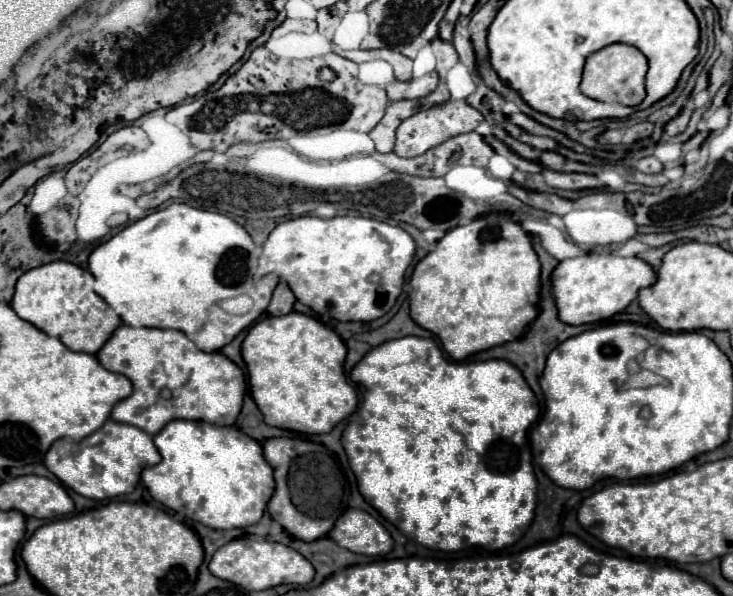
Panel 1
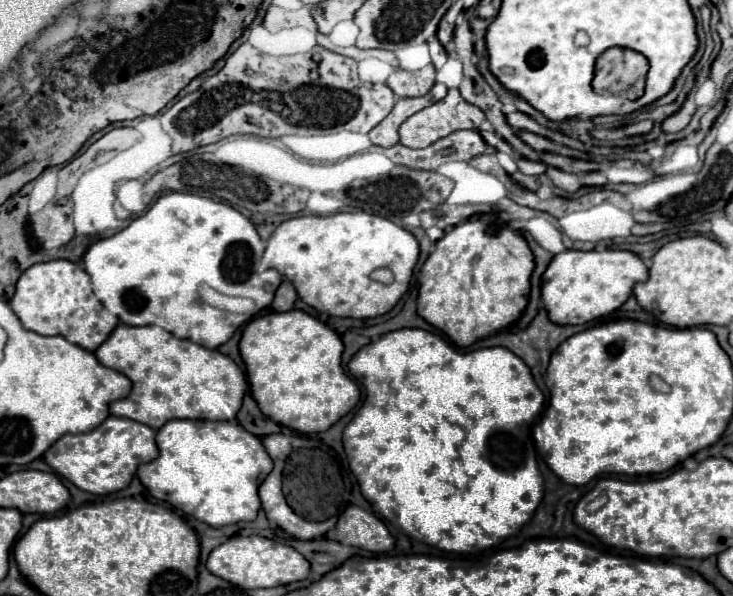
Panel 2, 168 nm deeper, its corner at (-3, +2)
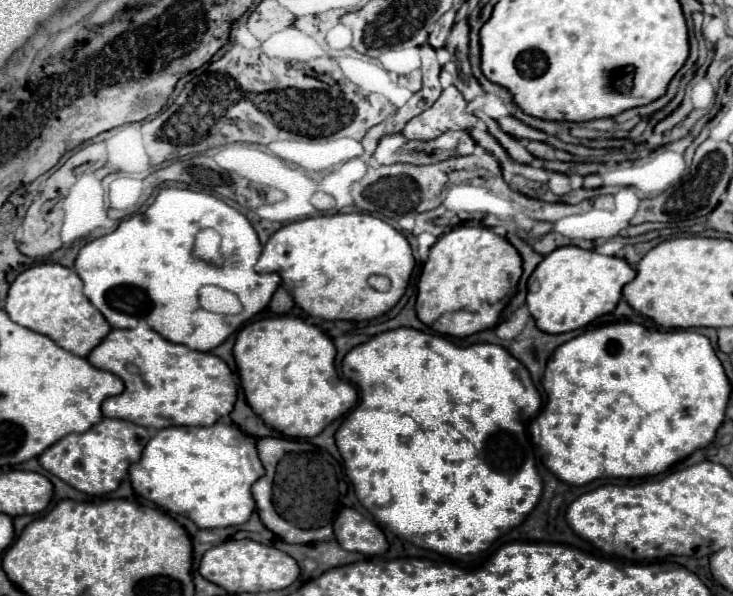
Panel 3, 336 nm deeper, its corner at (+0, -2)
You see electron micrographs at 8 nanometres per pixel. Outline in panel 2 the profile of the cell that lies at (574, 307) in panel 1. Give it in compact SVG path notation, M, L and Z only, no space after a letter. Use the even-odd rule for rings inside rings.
M565 250L553 256L541 276L541 298L553 324L585 324L615 312L631 296L633 284L647 280L643 260L627 250Z

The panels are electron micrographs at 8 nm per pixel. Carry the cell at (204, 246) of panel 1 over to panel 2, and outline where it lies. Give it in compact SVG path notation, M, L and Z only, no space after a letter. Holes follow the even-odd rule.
M171 192L161 196L143 216L131 220L131 224L121 232L91 244L83 256L83 266L85 272L91 276L95 298L123 324L129 326L155 324L165 328L177 338L191 340L205 348L219 348L233 336L233 332L241 324L249 322L259 310L267 308L273 302L279 282L265 282L263 276L259 276L257 272L257 264L261 260L263 250L265 242L259 238L255 226L249 222L249 218L245 218L229 204L189 192ZM201 282L213 286L217 292L223 292L227 296L245 296L255 300L255 310L247 314L231 314L201 304L201 300L197 298L197 286Z

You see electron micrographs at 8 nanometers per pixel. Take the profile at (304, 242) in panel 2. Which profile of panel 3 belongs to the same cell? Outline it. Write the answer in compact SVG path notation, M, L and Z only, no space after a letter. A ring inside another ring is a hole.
M334 214L334 216L316 216L290 222L282 226L266 242L262 256L258 258L258 272L278 272L284 288L292 294L294 302L308 314L324 320L345 320L360 322L378 318L386 314L402 298L410 274L414 268L414 256L408 240L402 232L394 230L384 220L370 214ZM382 274L392 282L392 290L378 292L368 286L368 276Z

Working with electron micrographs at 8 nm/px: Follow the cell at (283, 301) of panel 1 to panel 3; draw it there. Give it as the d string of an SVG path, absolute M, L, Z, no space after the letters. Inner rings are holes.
M280 286L270 300L270 310L274 314L288 314L292 310L292 306L294 306L294 300L292 300L290 292L284 286Z

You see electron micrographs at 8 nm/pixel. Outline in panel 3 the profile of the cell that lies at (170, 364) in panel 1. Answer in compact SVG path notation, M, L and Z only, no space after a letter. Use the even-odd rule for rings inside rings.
M146 322L132 330L110 330L110 334L88 354L88 362L100 370L112 372L122 378L126 390L114 398L102 402L102 412L108 418L120 418L134 422L146 428L168 428L168 426L212 426L218 418L228 416L236 402L238 386L234 382L234 374L224 360L210 352L188 350L188 346L180 346L164 340Z

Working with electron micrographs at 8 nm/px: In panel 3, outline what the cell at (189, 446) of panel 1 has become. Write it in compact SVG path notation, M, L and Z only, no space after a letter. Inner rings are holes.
M224 422L208 428L162 428L146 444L142 458L130 466L136 494L168 512L188 516L200 528L226 528L248 522L256 508L250 486L262 476L264 466L256 452L256 438Z

